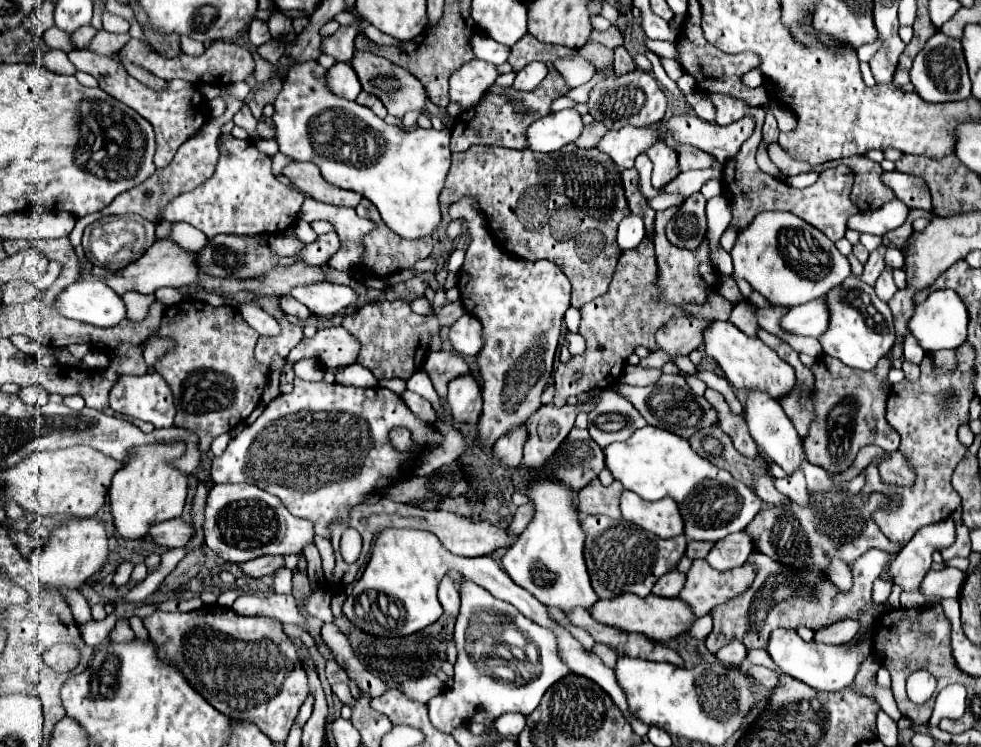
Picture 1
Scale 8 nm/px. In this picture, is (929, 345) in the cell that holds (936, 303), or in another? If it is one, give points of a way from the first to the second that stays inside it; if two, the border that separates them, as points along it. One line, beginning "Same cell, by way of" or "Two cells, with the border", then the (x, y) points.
Same cell, by way of (928, 322)

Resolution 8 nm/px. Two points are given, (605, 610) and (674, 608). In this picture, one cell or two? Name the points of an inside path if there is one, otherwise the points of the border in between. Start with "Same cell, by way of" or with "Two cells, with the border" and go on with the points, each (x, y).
Same cell, by way of (640, 611)

